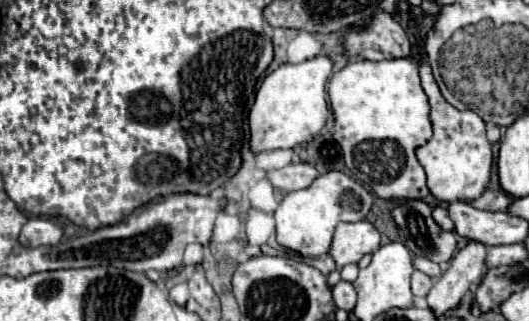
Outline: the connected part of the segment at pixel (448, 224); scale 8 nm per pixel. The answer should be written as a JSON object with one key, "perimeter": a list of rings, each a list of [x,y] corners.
{"perimeter":[[[435,207],[435,209],[433,209],[433,219],[435,219],[435,223],[437,223],[443,231],[453,231],[453,221],[449,219],[445,207]]]}

